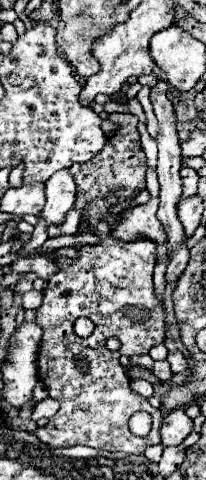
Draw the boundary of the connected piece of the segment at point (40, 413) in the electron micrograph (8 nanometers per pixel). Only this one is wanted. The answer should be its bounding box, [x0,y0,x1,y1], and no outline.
[30,398,60,422]

